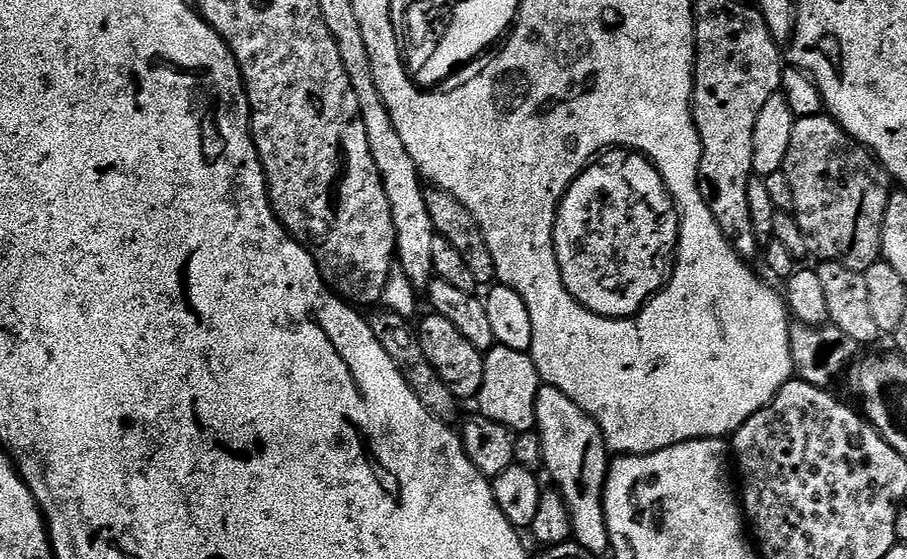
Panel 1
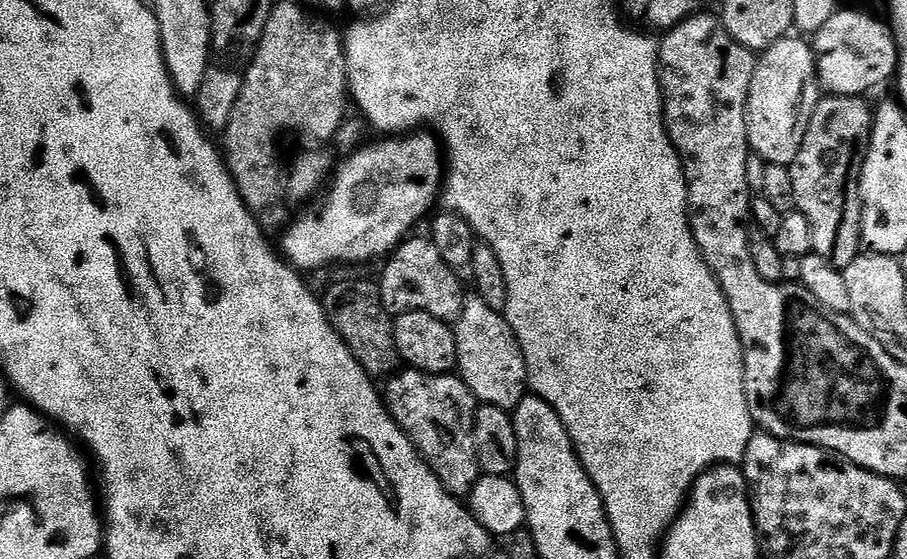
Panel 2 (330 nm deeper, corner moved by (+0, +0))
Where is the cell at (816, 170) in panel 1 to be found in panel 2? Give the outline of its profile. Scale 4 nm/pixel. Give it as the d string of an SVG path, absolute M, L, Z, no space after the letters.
M825 95L818 103L814 114L810 118L810 126L806 126L806 138L802 138L802 147L798 149L798 158L794 158L794 162L790 165L790 178L794 178L794 202L796 203L796 211L802 214L802 218L806 218L806 222L810 224L810 238L812 239L812 252L817 256L821 256L826 262L830 262L830 266L843 270L846 266L850 266L850 262L854 262L856 256L861 255L862 241L860 239L860 227L862 226L862 210L860 209L860 167L864 164L864 153L868 150L868 139L872 133L872 113L873 105L863 96L830 96Z

